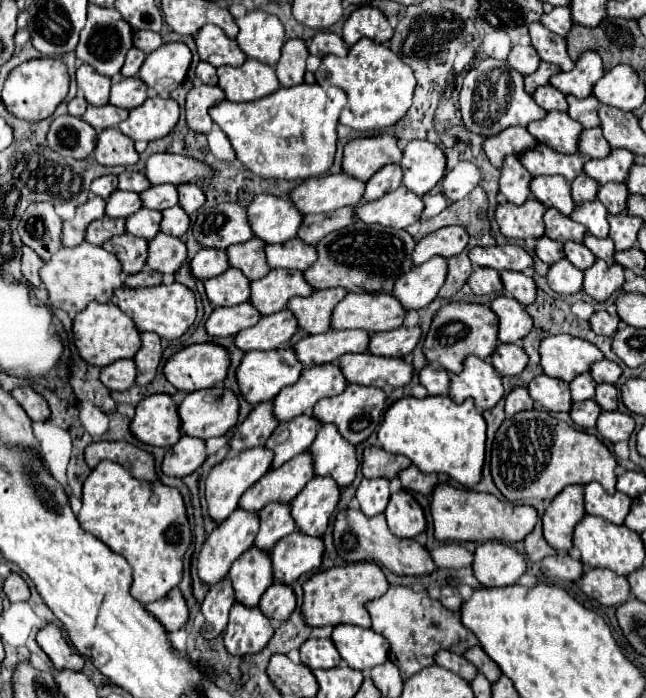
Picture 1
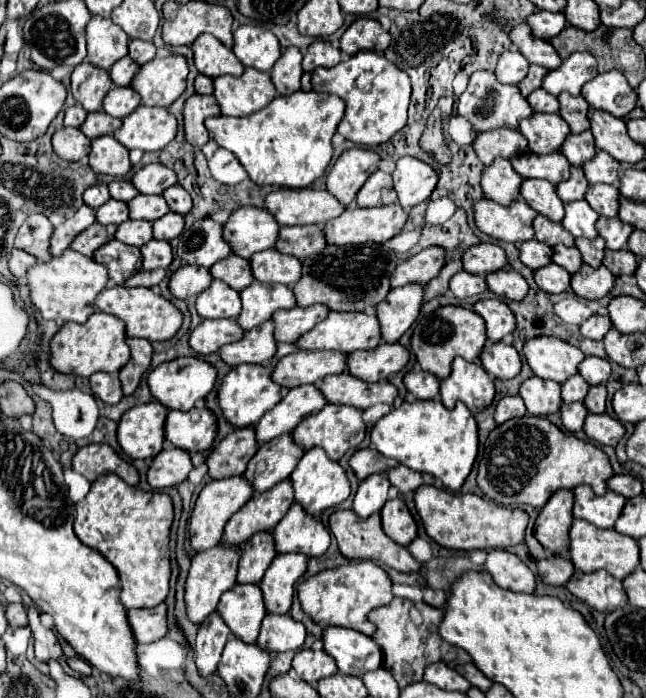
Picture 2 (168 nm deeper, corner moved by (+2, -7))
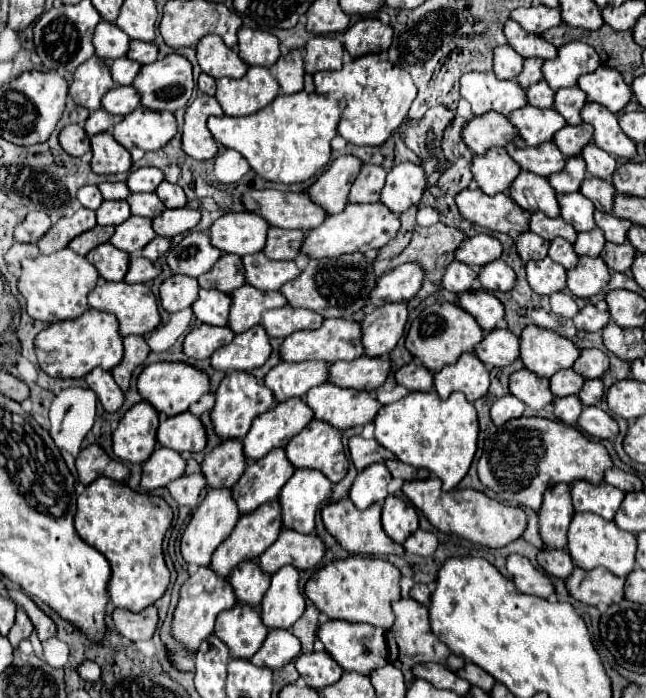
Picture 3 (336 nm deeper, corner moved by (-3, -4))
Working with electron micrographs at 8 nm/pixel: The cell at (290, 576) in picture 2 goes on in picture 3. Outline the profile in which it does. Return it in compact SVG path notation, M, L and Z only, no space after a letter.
M285 565L271 579L271 587L261 601L261 617L269 629L289 629L303 615L305 599L299 593L299 573L293 565Z

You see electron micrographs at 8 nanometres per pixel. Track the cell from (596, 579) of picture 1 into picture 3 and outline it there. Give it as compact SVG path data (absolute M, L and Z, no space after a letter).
M575 567L571 577L567 579L567 589L571 597L587 605L615 605L623 601L623 585L623 577L617 577L603 567L595 567L591 571Z

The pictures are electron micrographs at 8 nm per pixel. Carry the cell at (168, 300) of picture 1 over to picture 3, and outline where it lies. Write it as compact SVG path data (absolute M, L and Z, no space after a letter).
M103 281L99 283L91 293L89 293L89 305L93 309L99 311L109 311L119 319L119 333L125 335L145 335L151 333L153 329L159 327L161 317L159 317L159 305L157 305L157 297L153 295L153 291L139 283L139 285L129 285L125 281L121 283L111 283L111 281Z

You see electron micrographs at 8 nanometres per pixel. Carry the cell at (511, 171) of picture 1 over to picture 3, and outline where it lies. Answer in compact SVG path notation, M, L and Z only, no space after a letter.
M491 149L491 153L485 153L483 157L473 157L471 171L483 193L497 195L511 189L511 183L521 169L505 149Z

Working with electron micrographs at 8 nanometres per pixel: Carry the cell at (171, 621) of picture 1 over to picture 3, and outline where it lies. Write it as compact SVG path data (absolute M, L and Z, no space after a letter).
M153 605L139 613L133 613L127 609L115 609L113 621L121 631L121 635L125 635L131 641L139 641L139 639L151 639L155 635L159 615Z

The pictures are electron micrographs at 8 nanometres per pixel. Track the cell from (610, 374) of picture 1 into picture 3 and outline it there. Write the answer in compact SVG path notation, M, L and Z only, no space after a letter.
M583 349L573 365L573 371L585 379L601 379L609 371L609 357L599 349Z

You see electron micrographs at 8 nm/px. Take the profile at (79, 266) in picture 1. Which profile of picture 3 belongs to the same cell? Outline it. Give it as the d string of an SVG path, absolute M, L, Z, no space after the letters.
M65 247L53 255L39 255L35 259L21 261L21 277L19 277L19 291L27 301L27 313L33 319L55 323L65 319L77 319L83 311L89 309L87 295L91 289L97 287L99 273L95 265L85 261L83 255L75 253L73 249Z

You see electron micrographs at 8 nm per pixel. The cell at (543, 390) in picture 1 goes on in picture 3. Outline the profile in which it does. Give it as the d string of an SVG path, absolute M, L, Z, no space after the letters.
M529 369L517 371L509 381L509 389L531 411L541 411L541 409L553 405L553 401L555 401L555 395L549 389L549 379L539 377Z

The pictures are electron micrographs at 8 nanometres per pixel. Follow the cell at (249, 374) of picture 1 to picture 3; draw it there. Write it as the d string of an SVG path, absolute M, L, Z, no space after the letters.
M231 371L223 377L217 393L215 393L215 407L211 411L211 421L215 427L215 433L221 439L243 439L247 431L251 429L251 423L257 415L265 413L275 405L275 395L269 387L265 387L263 381L255 379L247 371Z

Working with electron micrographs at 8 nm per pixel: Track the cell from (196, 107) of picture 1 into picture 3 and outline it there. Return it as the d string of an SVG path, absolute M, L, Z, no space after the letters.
M199 93L195 101L191 101L185 109L185 125L183 125L183 151L193 159L211 159L217 155L217 143L207 129L207 119L211 115L223 115L221 105L215 97Z

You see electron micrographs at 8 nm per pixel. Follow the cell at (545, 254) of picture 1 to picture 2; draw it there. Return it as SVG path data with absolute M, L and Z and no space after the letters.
M528 240L528 242L522 242L520 246L520 260L532 270L550 264L550 256L552 256L552 248L538 240Z

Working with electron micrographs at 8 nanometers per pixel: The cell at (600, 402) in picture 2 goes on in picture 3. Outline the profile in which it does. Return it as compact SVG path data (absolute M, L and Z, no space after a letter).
M587 379L579 393L579 399L583 401L583 405L599 405L599 401L603 399L603 393L605 393L605 387L601 379Z

